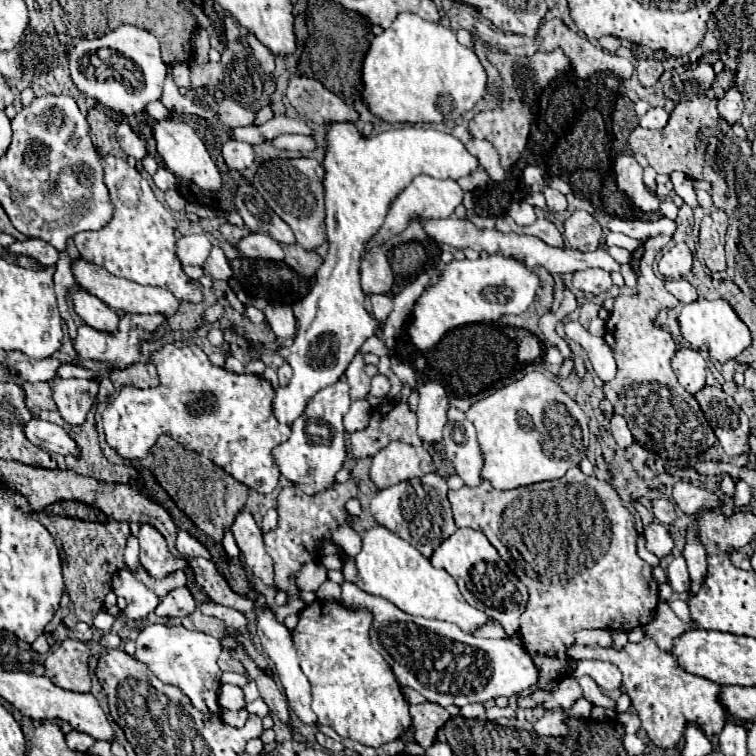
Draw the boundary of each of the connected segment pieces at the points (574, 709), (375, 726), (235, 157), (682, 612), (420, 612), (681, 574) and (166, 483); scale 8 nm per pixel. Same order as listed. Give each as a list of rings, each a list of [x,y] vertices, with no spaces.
[[[579,698],[567,712],[569,712],[571,718],[583,718],[583,720],[587,720],[591,716],[593,708],[595,708],[593,702],[589,702],[587,698]]]
[[[315,600],[299,612],[299,622],[291,634],[301,670],[311,682],[311,708],[319,724],[329,724],[339,736],[377,748],[401,738],[411,726],[411,716],[391,666],[371,646],[371,624],[373,614],[369,610],[347,608],[337,600]]]
[[[229,140],[223,144],[223,158],[231,170],[245,170],[255,162],[255,148],[247,142]]]
[[[671,598],[671,600],[669,600],[669,606],[671,606],[671,610],[673,610],[683,622],[691,624],[691,620],[689,620],[689,608],[687,608],[687,604],[685,604],[683,600],[679,600],[679,598]]]
[[[381,524],[369,528],[363,534],[363,548],[353,560],[357,568],[355,584],[367,594],[393,602],[407,614],[453,622],[465,632],[473,632],[489,620],[485,612],[467,604],[467,600],[459,594],[457,582],[445,570],[431,566],[431,562],[417,548],[409,546],[409,542],[397,538],[397,534],[385,530]]]
[[[683,556],[675,558],[669,566],[667,566],[667,578],[671,582],[671,588],[675,592],[689,592],[689,570],[687,570],[687,562]]]
[[[161,434],[157,444],[151,448],[149,456],[141,462],[153,472],[157,482],[165,488],[165,492],[173,498],[173,502],[215,542],[223,540],[223,532],[233,524],[233,518],[243,510],[247,502],[249,488],[237,482],[231,474],[221,470],[221,466],[213,464],[209,458],[183,448],[169,434]]]

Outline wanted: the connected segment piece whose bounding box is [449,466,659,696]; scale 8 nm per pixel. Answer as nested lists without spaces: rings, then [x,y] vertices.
[[[573,466],[559,480],[537,482],[515,490],[495,490],[489,480],[481,480],[479,486],[461,490],[449,490],[449,502],[453,508],[455,524],[459,528],[473,528],[487,536],[487,540],[501,554],[505,564],[517,574],[517,578],[529,590],[529,602],[521,614],[519,638],[525,652],[537,666],[537,682],[517,696],[531,696],[537,690],[555,690],[557,684],[571,674],[567,648],[573,646],[573,634],[583,628],[609,628],[629,632],[639,626],[647,626],[657,608],[657,582],[651,576],[651,566],[637,556],[635,518],[623,506],[617,490],[595,476],[587,476]]]

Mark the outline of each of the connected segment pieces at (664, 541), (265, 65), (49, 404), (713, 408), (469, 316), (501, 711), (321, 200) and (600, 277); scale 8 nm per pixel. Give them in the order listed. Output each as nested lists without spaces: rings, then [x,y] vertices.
[[[653,522],[645,528],[645,538],[647,538],[647,550],[653,552],[657,558],[665,558],[673,550],[673,538],[669,530],[661,522]]]
[[[245,36],[245,40],[249,42],[249,46],[251,46],[251,50],[253,50],[253,56],[257,58],[257,62],[261,64],[261,68],[269,74],[269,72],[273,72],[275,70],[275,62],[273,62],[273,54],[255,38],[255,36]]]
[[[25,382],[23,384],[23,392],[25,392],[25,404],[29,406],[31,412],[39,412],[39,410],[55,410],[55,402],[51,398],[51,386],[49,382]]]
[[[721,386],[703,388],[697,394],[697,402],[713,428],[717,440],[721,442],[725,454],[741,456],[749,454],[749,418],[735,404],[731,396],[727,396]]]
[[[491,254],[477,260],[453,260],[445,264],[439,282],[425,290],[415,302],[409,338],[421,352],[427,352],[451,328],[473,322],[493,322],[503,314],[523,314],[533,302],[537,288],[539,276],[517,258]]]
[[[497,705],[489,708],[486,711],[487,719],[492,722],[496,722],[496,720],[498,720],[499,718],[502,718],[502,717],[506,717],[506,718],[514,717],[515,714],[516,713],[513,709],[511,709],[509,707],[502,708]]]
[[[313,158],[299,160],[267,160],[259,166],[253,186],[273,208],[273,212],[291,226],[297,244],[303,250],[317,250],[325,242],[325,170]]]
[[[589,268],[573,274],[573,286],[585,294],[603,294],[613,286],[613,282],[609,272],[601,268]]]

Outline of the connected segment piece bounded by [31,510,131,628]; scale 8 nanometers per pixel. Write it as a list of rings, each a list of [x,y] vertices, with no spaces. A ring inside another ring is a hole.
[[[43,510],[31,513],[31,516],[41,520],[41,524],[55,536],[57,548],[61,552],[63,560],[63,578],[65,578],[65,590],[71,598],[71,610],[69,616],[63,620],[67,628],[73,628],[77,622],[85,622],[93,626],[95,614],[103,608],[105,596],[111,592],[111,576],[125,566],[123,552],[125,542],[129,538],[129,522],[83,522],[63,516],[50,516]]]

